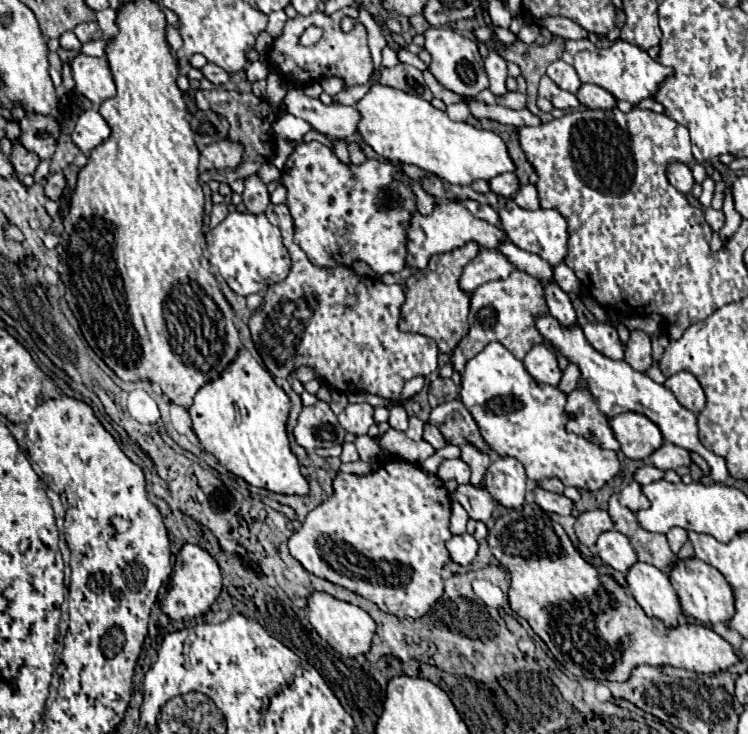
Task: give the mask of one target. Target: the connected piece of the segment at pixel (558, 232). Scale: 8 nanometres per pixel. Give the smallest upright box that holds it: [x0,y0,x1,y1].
[498,199,568,267]

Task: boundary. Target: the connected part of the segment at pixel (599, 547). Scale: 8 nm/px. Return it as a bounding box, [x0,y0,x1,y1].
[594,529,638,573]

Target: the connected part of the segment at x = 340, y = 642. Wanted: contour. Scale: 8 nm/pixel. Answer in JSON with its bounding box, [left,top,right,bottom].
[308,591,376,657]

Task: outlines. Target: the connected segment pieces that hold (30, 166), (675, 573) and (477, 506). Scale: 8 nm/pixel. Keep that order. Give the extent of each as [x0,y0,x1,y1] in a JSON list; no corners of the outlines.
[[10,145,40,177],[668,557,732,623],[452,483,494,523]]

